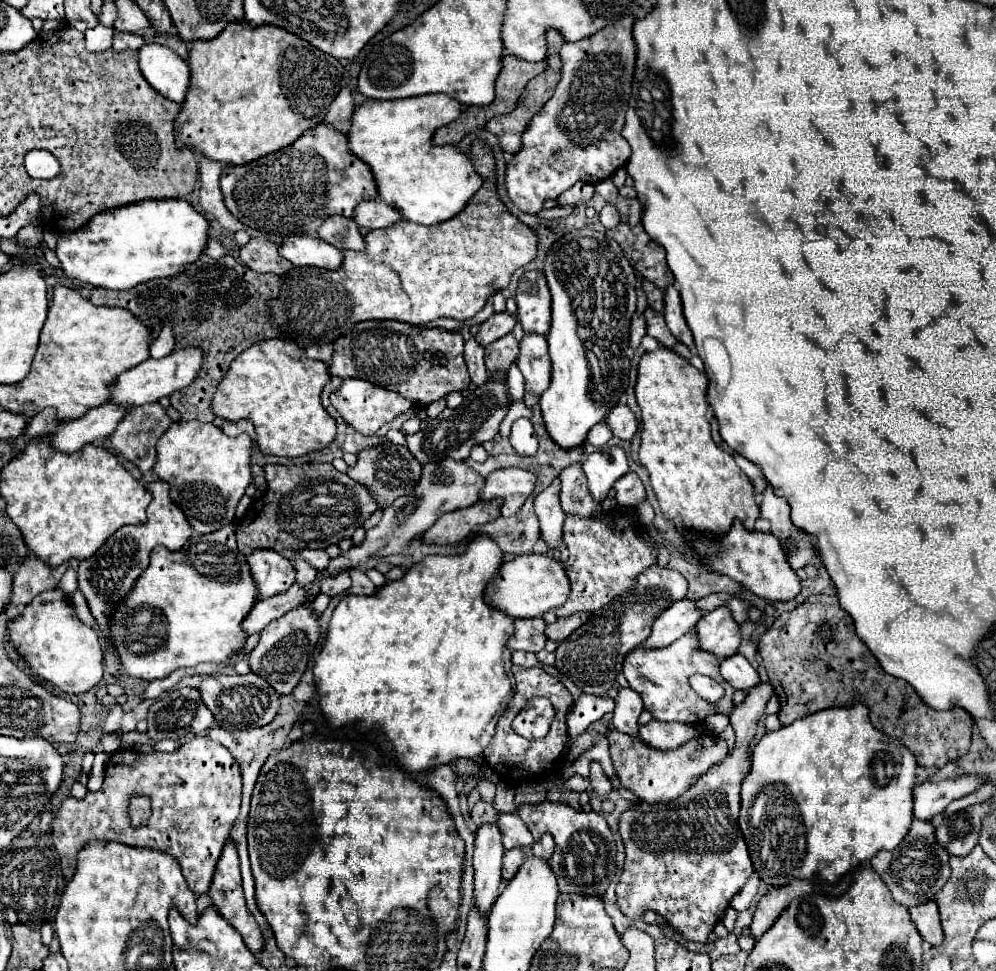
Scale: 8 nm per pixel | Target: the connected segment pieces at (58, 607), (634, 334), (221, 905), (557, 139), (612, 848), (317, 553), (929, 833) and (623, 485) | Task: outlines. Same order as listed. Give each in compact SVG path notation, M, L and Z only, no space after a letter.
M58 588L38 594L24 612L8 622L10 640L16 652L24 658L26 668L58 686L66 694L82 694L96 688L102 682L102 648L96 632L82 624L66 598Z
M636 312L632 318L632 326L630 326L630 346L638 348L642 336L646 334L646 322L644 322L644 314Z
M232 840L226 842L226 846L224 846L224 850L220 854L220 860L218 860L218 866L214 870L214 878L212 878L208 896L212 898L212 904L216 906L216 910L226 918L226 922L230 922L240 932L240 936L244 938L244 944L254 954L260 952L264 940L262 940L258 924L254 922L252 914L246 910L246 902L244 902L244 894L242 894L242 880L240 880L240 866L238 866L238 852L236 852L236 846L234 846Z
M626 16L588 38L562 44L562 78L546 106L530 120L520 152L506 166L506 192L522 212L538 214L546 200L556 200L578 180L598 184L626 164L630 146L620 130L636 60L632 22L634 18Z
M548 800L540 804L524 804L516 810L516 814L528 826L534 840L538 840L544 832L554 836L556 848L550 858L550 866L558 876L560 892L604 896L616 872L616 842L602 814L574 810L570 804Z
M306 548L306 550L298 550L296 554L316 570L324 570L324 566L328 566L328 562L330 562L326 552L322 552L322 550L308 550Z
M914 818L906 838L894 850L886 850L886 852L880 850L870 860L870 866L888 884L896 902L900 902L904 906L914 906L914 904L924 904L924 902L932 900L934 894L948 882L948 878L950 878L948 858L950 858L948 850L938 846L934 824Z
M628 472L614 484L616 500L620 506L638 506L646 502L646 490L636 472Z

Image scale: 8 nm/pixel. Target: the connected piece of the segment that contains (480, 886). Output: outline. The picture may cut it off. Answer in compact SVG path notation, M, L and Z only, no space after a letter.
M482 824L476 830L476 842L474 842L474 898L478 904L478 910L484 910L488 914L496 894L500 892L502 884L502 832L498 824Z

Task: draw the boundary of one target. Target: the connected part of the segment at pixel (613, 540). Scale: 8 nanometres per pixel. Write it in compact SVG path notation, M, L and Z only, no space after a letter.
M620 508L610 510L608 518L604 520L576 518L568 514L564 522L564 542L570 550L564 566L570 578L572 594L564 606L554 610L558 618L566 618L570 614L586 610L596 612L604 608L614 598L628 592L638 580L638 574L656 562L656 554L652 552L652 548L636 536L636 522L624 518L620 514Z

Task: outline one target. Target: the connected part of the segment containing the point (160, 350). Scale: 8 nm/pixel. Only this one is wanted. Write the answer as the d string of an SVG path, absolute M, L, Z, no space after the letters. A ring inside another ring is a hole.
M171 323L164 326L159 336L150 346L150 356L154 359L161 359L170 354L175 346L175 339L172 332Z

